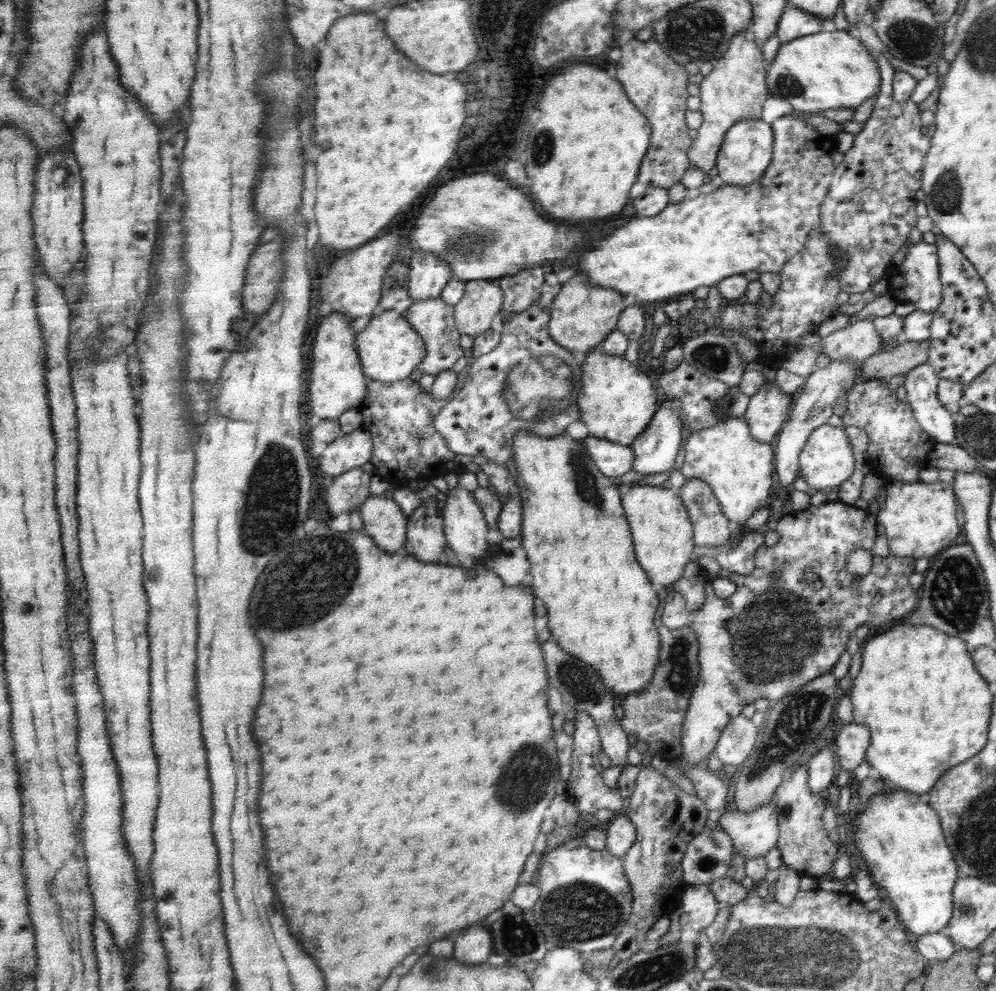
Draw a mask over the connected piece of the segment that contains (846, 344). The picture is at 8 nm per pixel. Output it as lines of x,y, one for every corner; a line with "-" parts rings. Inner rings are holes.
868,319
856,321
854,325
837,330
822,338
823,353
831,360
842,362
858,362
885,350
880,334
875,328
875,322

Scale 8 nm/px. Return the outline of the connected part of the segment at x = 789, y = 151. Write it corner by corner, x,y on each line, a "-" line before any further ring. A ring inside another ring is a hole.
785,114
772,124
773,158
760,181
750,186
720,184
716,192
701,194
693,200
671,204
654,217
642,217
620,226
604,238
594,250
586,252
577,274
584,274
592,286
620,290
624,296
636,296
636,304
656,304
680,294
688,295
698,286
716,286
724,278
745,275
746,272
779,275
786,262
796,258
804,248
809,234
818,224
819,211
827,196
832,174
837,164
831,153
836,151
834,138
825,138
800,116

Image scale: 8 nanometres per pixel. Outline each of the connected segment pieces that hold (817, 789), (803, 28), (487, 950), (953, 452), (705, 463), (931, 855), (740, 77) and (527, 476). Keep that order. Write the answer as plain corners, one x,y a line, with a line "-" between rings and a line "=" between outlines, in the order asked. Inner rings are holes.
829,748
815,752
806,760
808,772
808,788
816,794
835,788
838,765
836,755
=
790,5
782,12
775,35
779,38
781,44
784,44
784,42
796,40
800,36
826,31
831,29
832,26
830,20
820,20
820,18
=
472,928
452,934
456,940
456,958
464,964
486,964
494,954
494,934
484,928
=
935,443
928,454
928,464
955,472
976,472
978,461
964,448
952,444
=
726,419
700,432
688,433
685,448
686,461
680,472
687,479
696,477
707,482
722,504
723,513
743,532
748,518
771,500
770,486
775,474
773,448
756,439
742,419
=
895,786
889,787
888,792
884,794
870,796
870,804
864,810
855,813
853,811
847,816
852,824
850,828
852,845
849,850
851,852
851,849
858,849
862,857
868,861
870,876
875,878
875,883
893,901
893,909
898,920
916,937
942,932
948,926
954,910
953,891
954,884
958,880
958,865
950,847
946,844
938,814
928,803
922,802
919,795
=
746,32
736,34
731,46
728,46
722,58
714,62
714,68
699,86
699,110
702,112
703,122
688,154
693,167
703,172
707,179
708,172
718,166
718,154
731,126
740,120
762,116
762,105
769,98
766,62
762,50
756,46
756,42
748,39
=
522,430
516,436
516,466
518,487
524,499
524,550
528,550
534,572
536,596
546,600
550,610
550,626
560,646
578,656
602,678
619,699
645,692
655,680
663,654
661,624
656,621
660,610
658,586
640,564
635,546
635,535
627,510
622,504
620,490
600,470
588,452
585,440
574,439
564,432
554,438
542,438
534,432

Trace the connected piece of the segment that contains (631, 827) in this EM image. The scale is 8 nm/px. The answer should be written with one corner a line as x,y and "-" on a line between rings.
625,813
617,814
607,825
608,850
626,860
630,849
638,839
634,821

